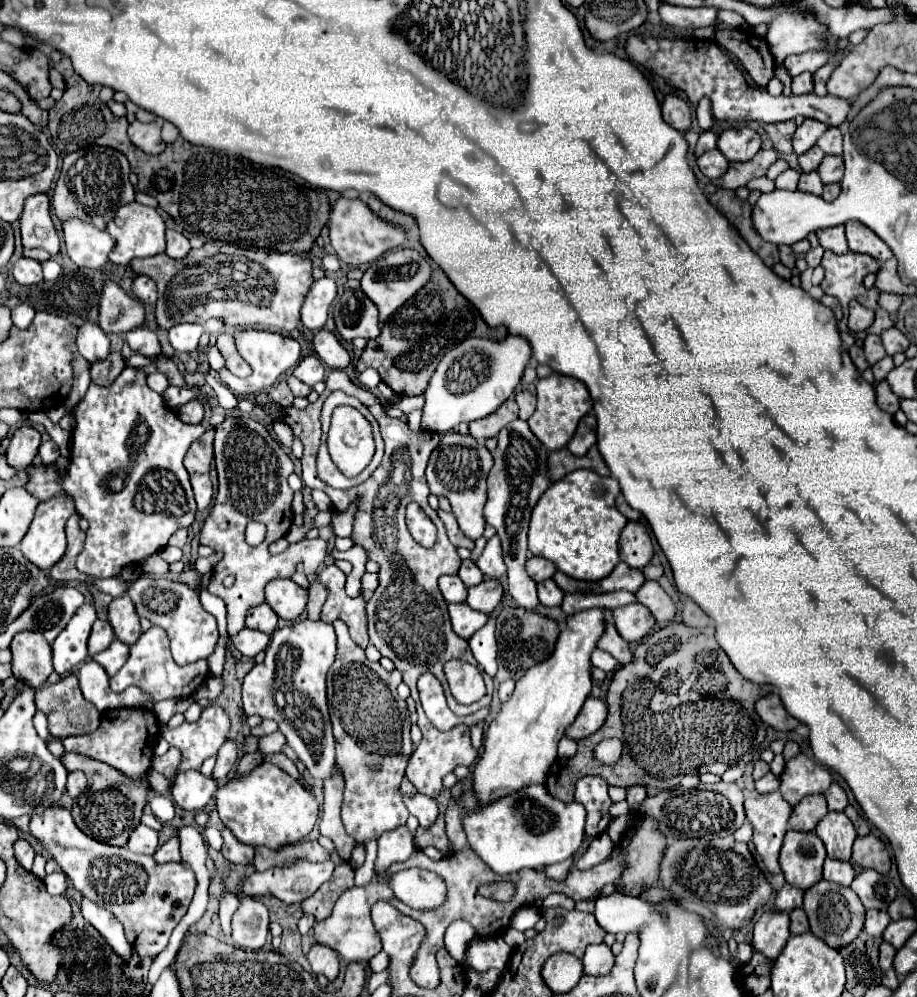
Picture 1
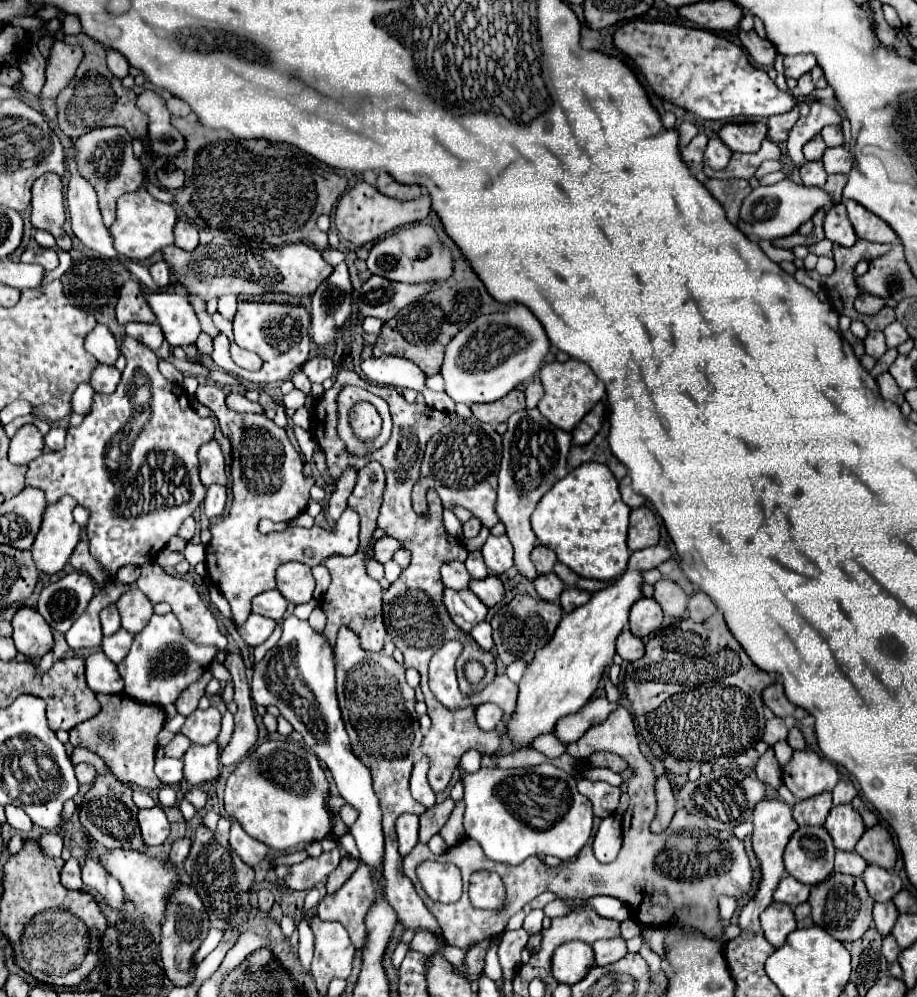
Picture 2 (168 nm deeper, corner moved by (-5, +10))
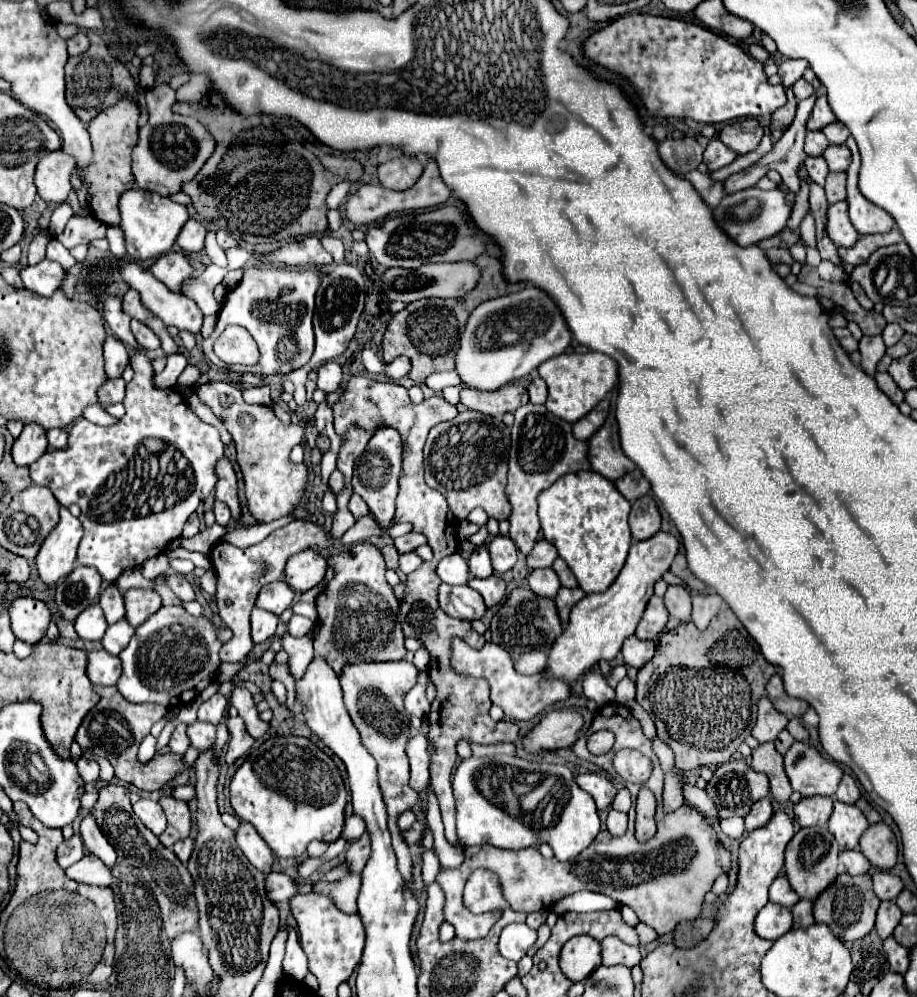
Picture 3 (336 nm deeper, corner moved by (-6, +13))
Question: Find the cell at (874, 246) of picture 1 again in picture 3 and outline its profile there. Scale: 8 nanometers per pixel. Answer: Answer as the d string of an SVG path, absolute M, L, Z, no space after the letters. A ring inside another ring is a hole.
M849 141L849 147L853 149L853 159L847 171L847 203L849 203L849 219L853 227L861 235L869 235L873 231L887 233L895 229L895 221L877 205L867 201L861 191L857 189L857 171L859 171L859 153L853 147L853 141Z

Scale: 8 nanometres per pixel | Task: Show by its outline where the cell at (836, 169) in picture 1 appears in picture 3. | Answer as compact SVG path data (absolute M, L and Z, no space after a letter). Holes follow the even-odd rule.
M829 145L823 153L829 171L847 171L851 163L851 151L847 145Z

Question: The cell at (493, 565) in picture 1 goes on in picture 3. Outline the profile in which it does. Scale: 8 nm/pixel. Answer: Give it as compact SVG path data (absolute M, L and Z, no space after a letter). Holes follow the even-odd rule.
M497 535L489 541L487 551L491 555L491 563L495 573L505 573L509 569L513 569L515 561L517 561L517 547L509 537Z

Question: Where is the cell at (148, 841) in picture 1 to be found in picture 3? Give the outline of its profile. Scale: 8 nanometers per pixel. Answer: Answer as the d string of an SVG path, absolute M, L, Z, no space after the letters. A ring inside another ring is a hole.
M143 797L141 801L137 801L137 803L133 805L133 811L135 811L135 815L145 823L145 827L151 829L157 837L165 831L165 827L167 827L167 817L165 817L163 807L159 805L159 801Z

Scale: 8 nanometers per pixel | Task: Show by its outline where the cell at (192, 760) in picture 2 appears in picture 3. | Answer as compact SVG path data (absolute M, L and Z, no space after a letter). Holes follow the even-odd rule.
M195 721L193 725L187 727L189 741L199 753L205 753L207 749L211 749L215 745L215 733L217 733L217 727L211 723L197 723Z

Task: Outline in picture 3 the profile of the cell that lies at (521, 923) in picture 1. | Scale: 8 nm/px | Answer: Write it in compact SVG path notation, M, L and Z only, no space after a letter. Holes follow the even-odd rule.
M577 891L575 895L567 895L563 899L559 899L551 911L565 915L565 913L593 913L593 911L613 911L619 909L619 903L601 895L601 893L593 893L593 891Z

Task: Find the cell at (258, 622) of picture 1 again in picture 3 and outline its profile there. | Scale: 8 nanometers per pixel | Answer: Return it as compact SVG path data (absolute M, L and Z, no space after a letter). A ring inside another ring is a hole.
M277 581L277 583L269 583L259 591L257 597L257 607L265 609L265 607L279 607L279 615L293 603L295 593L291 591L291 587L285 581Z

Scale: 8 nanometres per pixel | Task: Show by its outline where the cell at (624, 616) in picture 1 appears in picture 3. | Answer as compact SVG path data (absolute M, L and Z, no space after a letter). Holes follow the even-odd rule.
M653 595L647 603L647 609L645 609L637 629L635 629L635 635L639 639L657 639L667 623L667 619L669 619L669 613L663 605L663 599Z

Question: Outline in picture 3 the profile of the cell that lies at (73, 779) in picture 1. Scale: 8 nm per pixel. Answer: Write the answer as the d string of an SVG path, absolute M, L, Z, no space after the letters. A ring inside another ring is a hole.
M79 757L77 759L77 767L79 767L79 775L85 783L93 783L99 779L99 763L93 761L93 759L85 759L85 757Z

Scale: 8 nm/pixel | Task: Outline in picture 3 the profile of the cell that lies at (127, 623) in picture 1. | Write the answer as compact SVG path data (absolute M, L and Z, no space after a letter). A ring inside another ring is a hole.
M127 589L123 593L123 599L127 609L125 619L131 627L139 627L161 607L161 597L157 595L157 591L149 589Z

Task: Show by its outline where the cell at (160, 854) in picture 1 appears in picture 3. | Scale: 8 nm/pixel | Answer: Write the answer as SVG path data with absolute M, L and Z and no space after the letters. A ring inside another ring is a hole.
M187 837L187 839L183 839L183 841L177 841L177 843L173 845L173 851L175 851L175 855L179 857L181 863L187 863L187 859L189 859L189 855L191 855L191 851L193 851L193 839Z

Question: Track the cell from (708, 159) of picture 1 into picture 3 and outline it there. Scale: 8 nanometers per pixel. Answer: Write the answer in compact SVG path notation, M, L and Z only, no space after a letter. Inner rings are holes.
M711 139L703 153L703 161L709 167L709 171L717 171L717 169L729 165L735 157L737 157L737 153L731 151L721 139Z

